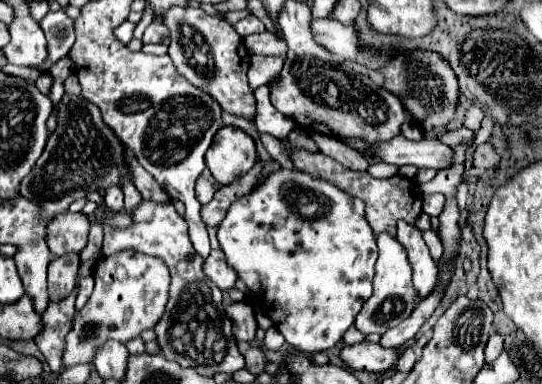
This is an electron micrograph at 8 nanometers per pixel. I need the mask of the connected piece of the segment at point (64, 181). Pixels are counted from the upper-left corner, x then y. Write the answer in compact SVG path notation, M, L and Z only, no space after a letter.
M64 93L62 101L58 103L56 123L58 125L48 137L46 149L36 167L20 185L20 195L40 207L40 217L54 219L56 215L68 211L72 201L86 197L90 191L108 189L112 185L122 187L124 179L134 181L134 175L124 159L126 147L102 121L102 113L94 103L82 95Z

